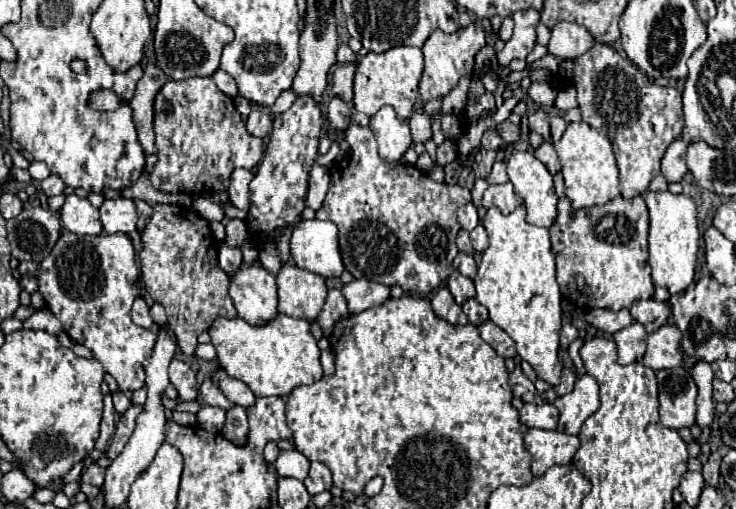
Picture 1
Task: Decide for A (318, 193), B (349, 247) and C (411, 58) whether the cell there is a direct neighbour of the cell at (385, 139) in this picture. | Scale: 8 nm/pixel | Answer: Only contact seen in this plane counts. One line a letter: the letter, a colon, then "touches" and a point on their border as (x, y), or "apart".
A: apart
B: touches (377, 148)
C: touches (394, 111)

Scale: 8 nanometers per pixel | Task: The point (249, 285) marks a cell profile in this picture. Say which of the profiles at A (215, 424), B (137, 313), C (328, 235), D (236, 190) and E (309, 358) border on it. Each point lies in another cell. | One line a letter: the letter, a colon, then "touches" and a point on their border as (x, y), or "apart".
A: apart
B: apart
C: apart
D: apart
E: touches (254, 324)

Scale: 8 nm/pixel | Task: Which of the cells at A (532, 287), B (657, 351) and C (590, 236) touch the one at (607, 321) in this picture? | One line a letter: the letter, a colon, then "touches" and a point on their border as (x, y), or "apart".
A: apart
B: apart
C: touches (607, 309)

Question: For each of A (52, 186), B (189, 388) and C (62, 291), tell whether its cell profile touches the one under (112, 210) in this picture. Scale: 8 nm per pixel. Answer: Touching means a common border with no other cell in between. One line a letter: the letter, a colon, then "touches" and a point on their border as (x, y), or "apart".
A: apart
B: apart
C: touches (116, 232)

